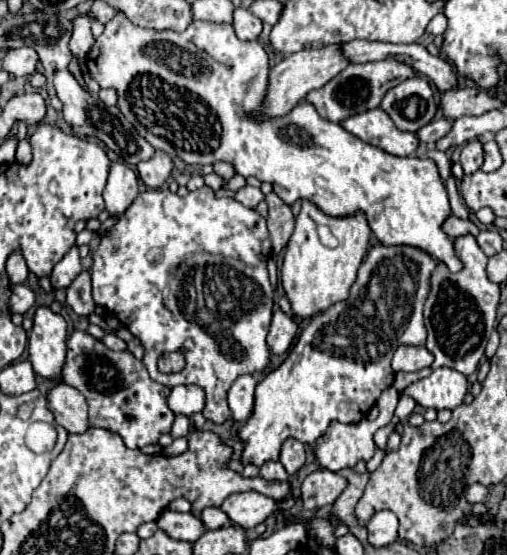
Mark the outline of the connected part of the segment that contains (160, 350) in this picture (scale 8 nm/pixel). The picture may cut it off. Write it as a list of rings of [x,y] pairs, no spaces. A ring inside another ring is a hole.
[[[208,185],[188,193],[186,197],[178,197],[166,187],[148,189],[134,199],[134,203],[110,231],[102,233],[100,245],[94,251],[92,295],[96,305],[114,313],[120,323],[142,341],[142,347],[146,351],[142,361],[150,377],[166,387],[174,387],[180,383],[194,383],[202,387],[206,391],[206,407],[202,413],[208,421],[220,425],[230,419],[226,393],[236,377],[262,371],[270,361],[270,351],[266,345],[274,307],[274,291],[266,271],[270,251],[272,243],[266,229],[266,219],[256,209],[244,207],[232,197],[216,197]],[[184,257],[192,257],[192,273],[188,273],[188,277],[192,277],[192,289],[196,289],[200,297],[196,297],[196,305],[188,309],[188,321],[176,321],[176,317],[168,313],[168,303],[164,303],[164,281],[172,277],[172,269],[176,269],[176,265],[180,265]],[[174,351],[184,353],[184,371],[174,375],[160,373],[156,367],[158,357]]]

